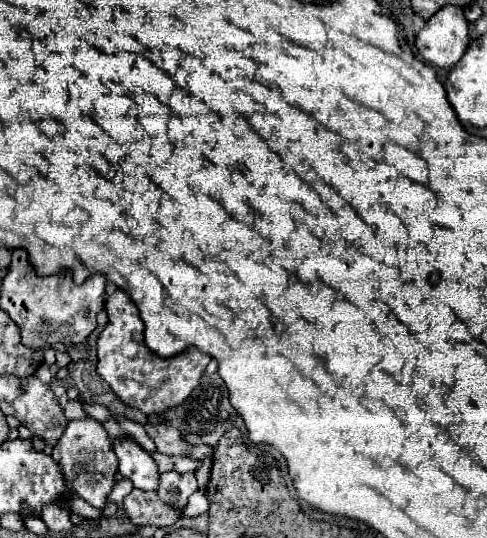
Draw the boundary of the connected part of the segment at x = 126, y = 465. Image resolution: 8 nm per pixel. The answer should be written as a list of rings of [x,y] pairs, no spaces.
[[[116,438],[114,440],[114,452],[120,462],[120,474],[134,482],[134,488],[140,490],[156,490],[158,486],[158,466],[152,460],[148,452],[142,450],[140,444],[136,444],[130,438]]]

